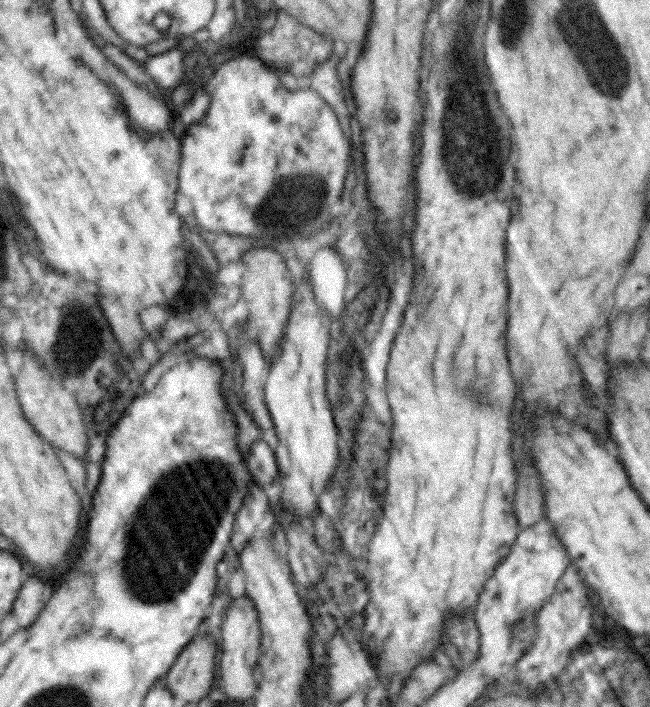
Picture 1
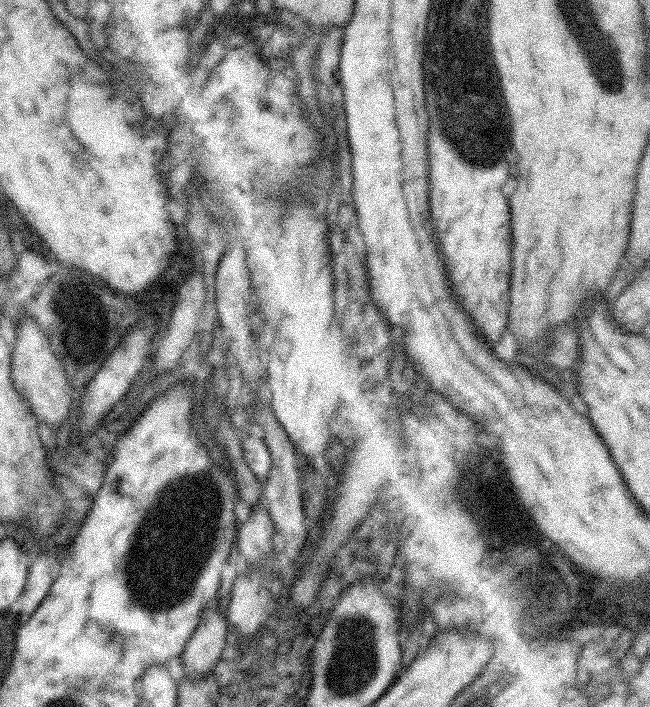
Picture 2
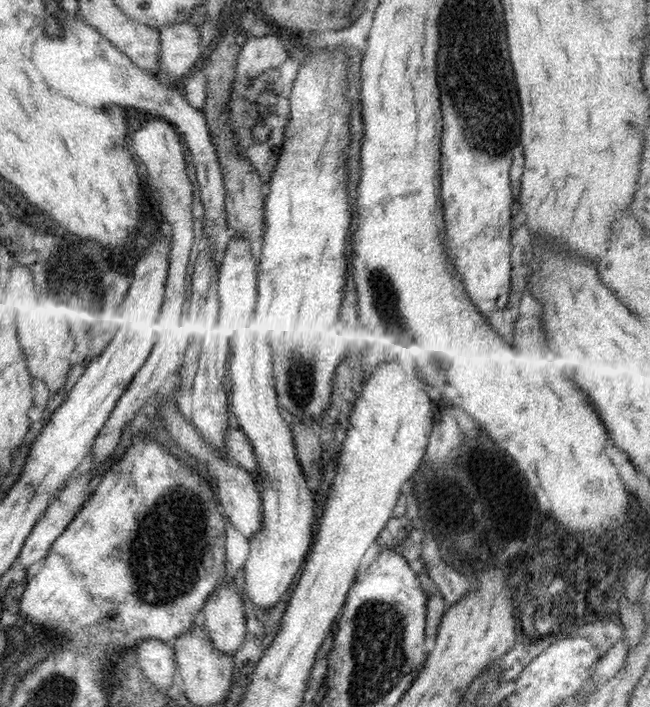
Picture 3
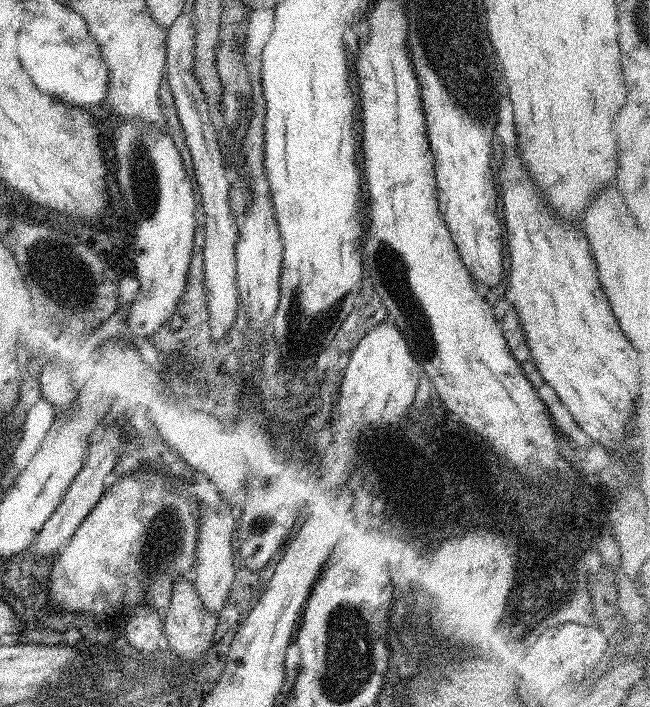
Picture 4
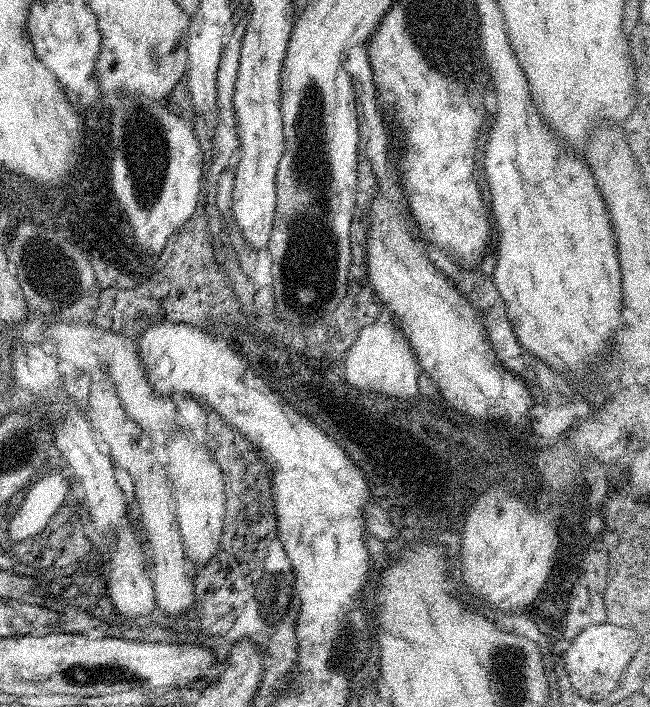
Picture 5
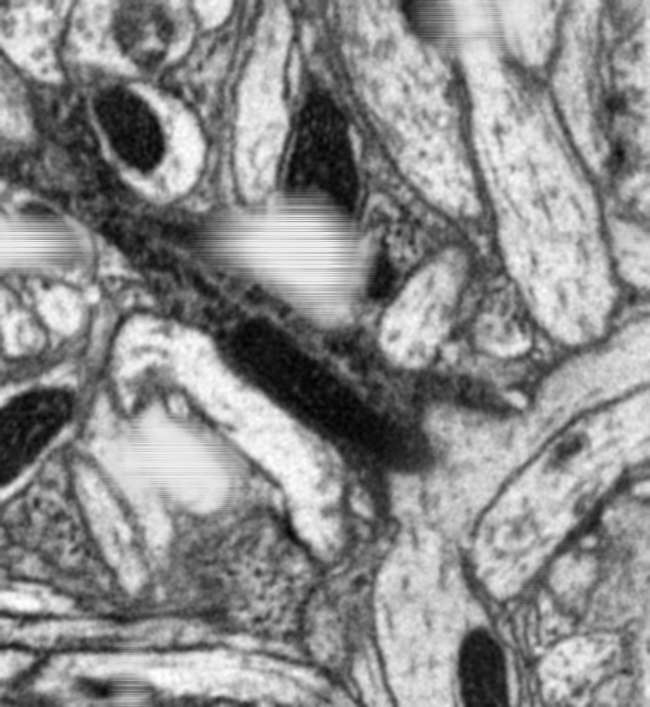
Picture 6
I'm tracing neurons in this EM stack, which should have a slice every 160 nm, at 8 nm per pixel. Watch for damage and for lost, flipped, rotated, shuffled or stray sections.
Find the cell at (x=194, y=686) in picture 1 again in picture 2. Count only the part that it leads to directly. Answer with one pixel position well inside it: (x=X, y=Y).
(x=205, y=646)

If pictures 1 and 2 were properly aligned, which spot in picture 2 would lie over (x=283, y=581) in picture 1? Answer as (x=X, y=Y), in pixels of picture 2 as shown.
(x=287, y=588)

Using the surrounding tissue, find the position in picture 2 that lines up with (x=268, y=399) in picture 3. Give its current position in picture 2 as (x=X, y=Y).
(x=272, y=403)

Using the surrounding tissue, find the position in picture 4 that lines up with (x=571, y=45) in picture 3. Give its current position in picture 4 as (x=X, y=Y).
(x=555, y=27)

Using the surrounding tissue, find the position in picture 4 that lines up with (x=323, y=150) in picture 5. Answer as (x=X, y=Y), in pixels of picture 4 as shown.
(x=323, y=133)

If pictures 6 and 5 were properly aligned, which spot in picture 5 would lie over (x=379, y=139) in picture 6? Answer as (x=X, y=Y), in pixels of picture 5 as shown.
(x=366, y=146)

